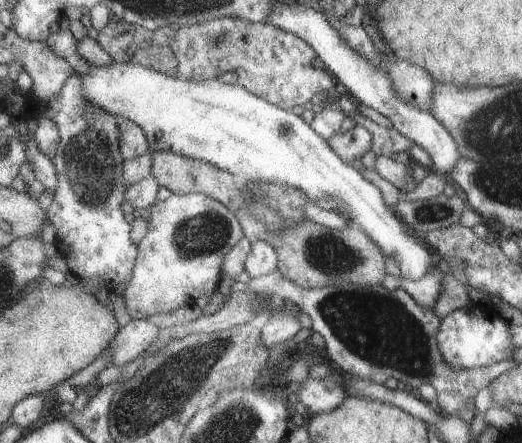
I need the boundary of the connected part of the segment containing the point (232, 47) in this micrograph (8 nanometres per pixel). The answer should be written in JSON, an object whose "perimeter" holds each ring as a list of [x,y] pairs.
{"perimeter":[[[227,16],[179,27],[176,40],[170,47],[178,61],[177,79],[206,82],[226,72],[235,73],[242,88],[284,110],[306,105],[319,91],[330,95],[330,91],[334,93],[340,87],[338,79],[328,69],[312,67],[317,54],[304,38],[270,22]]]}

